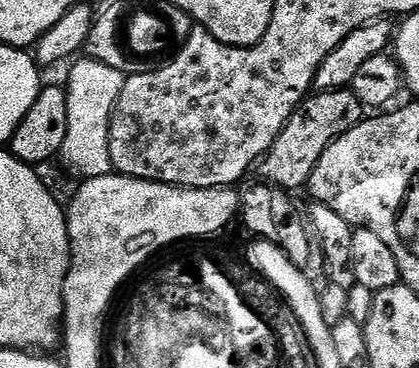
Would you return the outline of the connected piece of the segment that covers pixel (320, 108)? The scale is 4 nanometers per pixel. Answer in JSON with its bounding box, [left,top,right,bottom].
[260,89,363,192]

